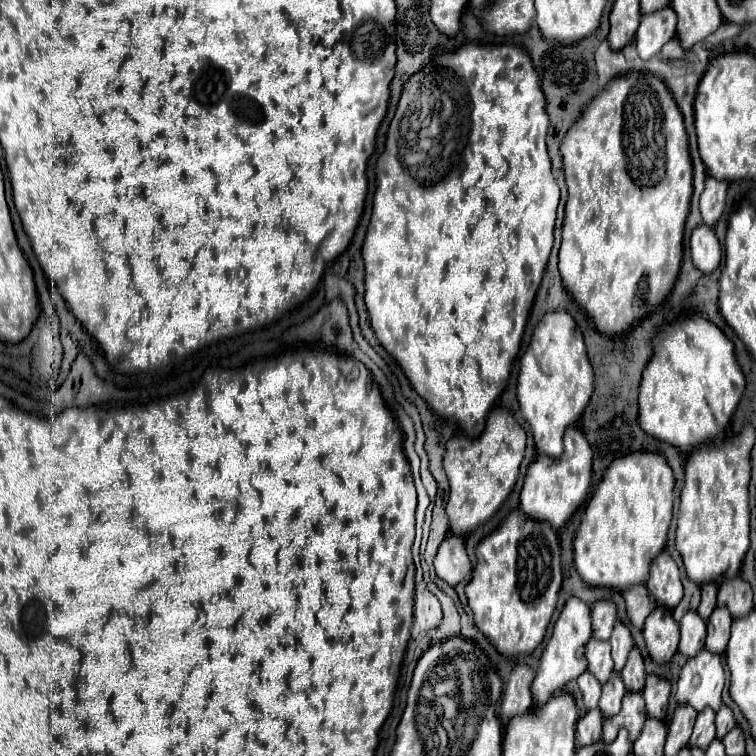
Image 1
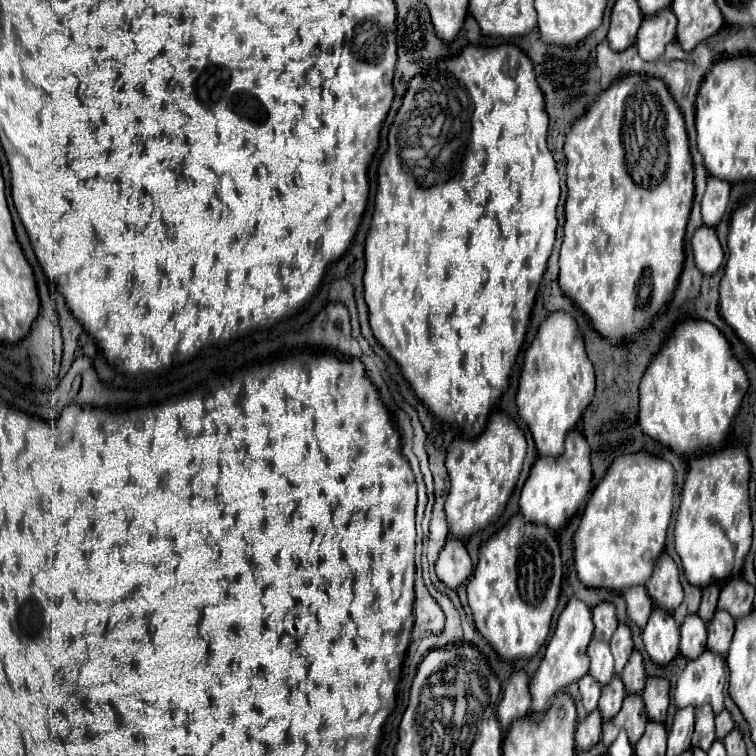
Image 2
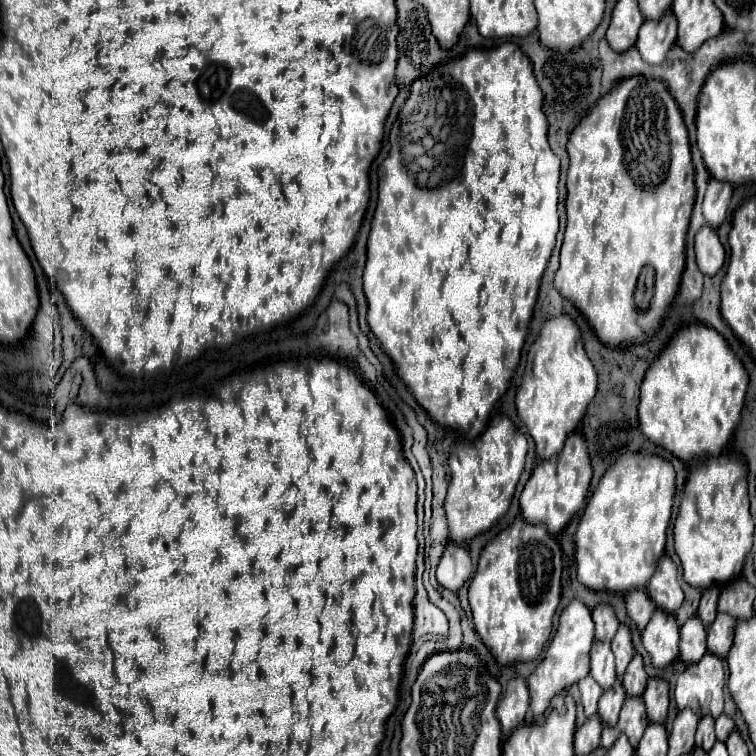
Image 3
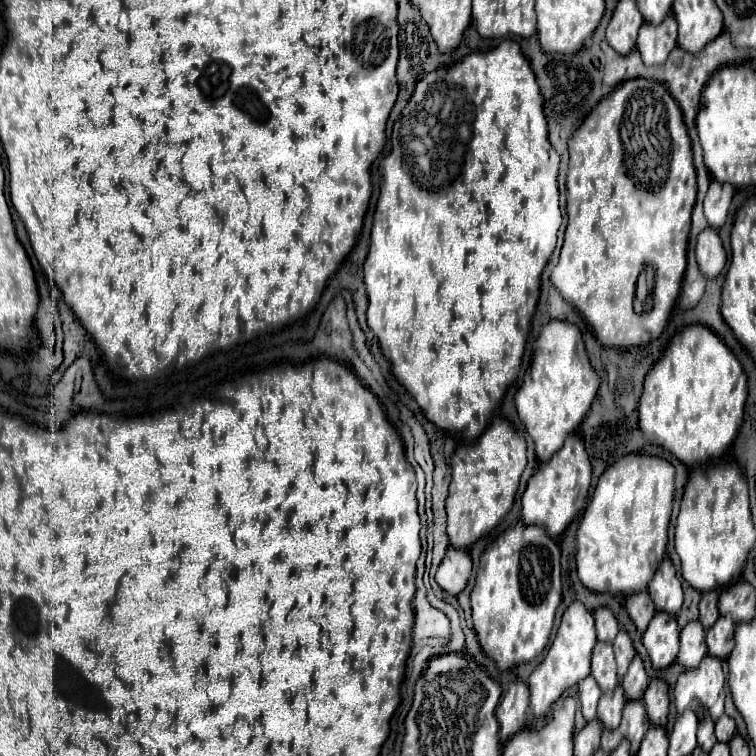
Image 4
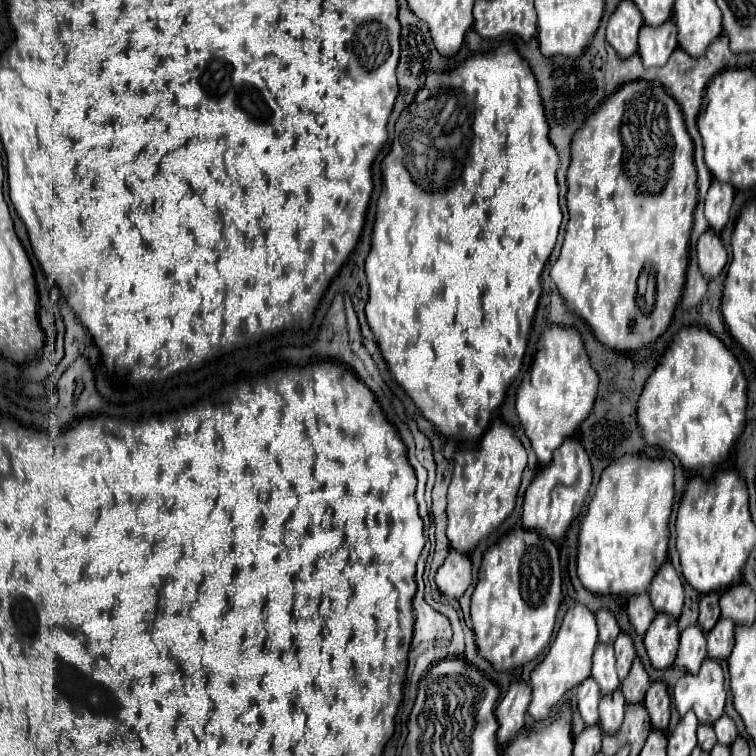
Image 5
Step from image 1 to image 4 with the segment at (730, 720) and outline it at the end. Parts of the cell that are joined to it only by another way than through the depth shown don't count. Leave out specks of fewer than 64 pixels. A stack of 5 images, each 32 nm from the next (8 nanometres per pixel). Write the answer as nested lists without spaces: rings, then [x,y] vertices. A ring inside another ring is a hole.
[[[720,716],[720,720],[716,720],[716,738],[718,742],[728,742],[736,732],[736,724],[730,716]]]

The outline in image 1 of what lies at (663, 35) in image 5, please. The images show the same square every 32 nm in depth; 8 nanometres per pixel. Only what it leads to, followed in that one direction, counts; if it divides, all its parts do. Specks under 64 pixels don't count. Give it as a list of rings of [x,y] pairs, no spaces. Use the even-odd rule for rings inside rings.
[[[672,6],[660,8],[650,14],[642,14],[636,32],[638,56],[642,60],[650,60],[674,36],[676,36],[676,12],[672,10]]]

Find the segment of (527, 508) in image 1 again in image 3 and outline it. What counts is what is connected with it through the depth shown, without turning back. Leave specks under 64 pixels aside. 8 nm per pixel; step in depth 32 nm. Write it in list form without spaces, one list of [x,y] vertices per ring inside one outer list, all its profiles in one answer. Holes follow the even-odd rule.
[[[570,432],[564,450],[548,460],[538,460],[536,468],[532,470],[532,476],[528,478],[520,496],[524,520],[530,524],[544,524],[550,530],[550,534],[558,534],[566,528],[572,516],[586,504],[590,480],[592,466],[588,458],[588,446],[584,444],[584,436],[580,436],[580,432]]]

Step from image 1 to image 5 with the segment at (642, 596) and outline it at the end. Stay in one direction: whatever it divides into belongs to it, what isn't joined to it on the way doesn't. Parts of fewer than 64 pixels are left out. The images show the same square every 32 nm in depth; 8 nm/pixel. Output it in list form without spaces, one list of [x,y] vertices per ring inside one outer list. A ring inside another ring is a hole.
[[[648,594],[630,596],[630,598],[628,598],[628,604],[626,604],[626,612],[628,612],[628,616],[630,616],[632,626],[636,628],[636,632],[638,632],[640,636],[648,630],[652,618],[656,616],[656,610],[652,608],[652,602],[648,600]]]

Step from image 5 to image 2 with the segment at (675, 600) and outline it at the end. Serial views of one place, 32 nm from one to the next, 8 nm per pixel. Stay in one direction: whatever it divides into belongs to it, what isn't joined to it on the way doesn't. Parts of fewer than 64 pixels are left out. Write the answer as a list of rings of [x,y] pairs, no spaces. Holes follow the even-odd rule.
[[[666,552],[658,556],[654,564],[654,572],[650,580],[646,582],[646,590],[658,608],[674,612],[680,606],[684,598],[682,584],[680,584],[680,572],[674,560]]]

